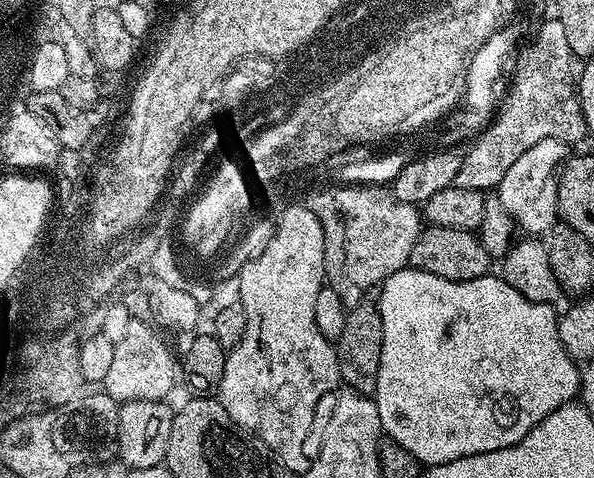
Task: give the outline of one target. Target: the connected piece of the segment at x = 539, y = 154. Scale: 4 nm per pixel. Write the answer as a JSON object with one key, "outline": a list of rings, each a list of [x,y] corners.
{"outline":[[[556,139],[537,141],[537,145],[533,145],[533,149],[525,149],[525,153],[521,153],[517,161],[513,161],[509,173],[501,177],[497,188],[499,204],[510,213],[520,232],[531,237],[539,237],[544,234],[542,231],[550,232],[556,226],[559,210],[557,201],[559,169],[568,155],[569,147],[566,143]]]}

